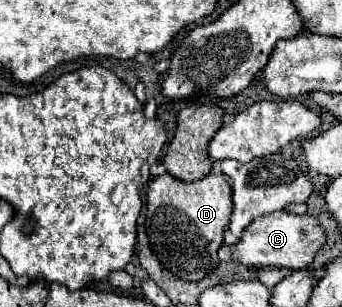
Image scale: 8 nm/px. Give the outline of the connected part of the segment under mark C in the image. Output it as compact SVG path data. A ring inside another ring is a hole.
M277 211L267 217L259 217L251 221L241 239L231 245L231 261L241 263L245 267L285 267L285 269L305 269L311 261L317 249L325 243L325 233L315 223L311 215L293 215L287 211Z

